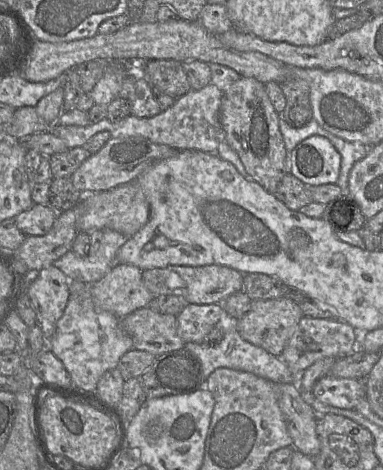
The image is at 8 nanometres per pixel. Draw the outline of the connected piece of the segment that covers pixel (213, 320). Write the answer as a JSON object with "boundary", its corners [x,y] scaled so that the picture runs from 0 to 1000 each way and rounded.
{"boundary":[[[577,645],[493,647],[462,670],[465,711],[483,730],[530,730],[535,717],[567,691],[580,689],[587,660]]]}

